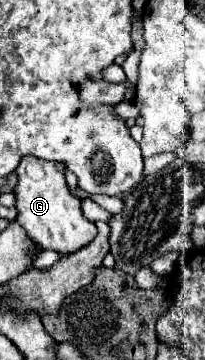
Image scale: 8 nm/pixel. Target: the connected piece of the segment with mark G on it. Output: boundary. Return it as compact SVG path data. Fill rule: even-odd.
M26 158L18 166L18 186L16 186L16 222L28 232L28 236L42 250L56 250L60 256L72 254L84 246L88 246L98 230L94 222L90 222L82 208L80 200L68 192L66 186L66 166L58 162L46 162L38 158Z

